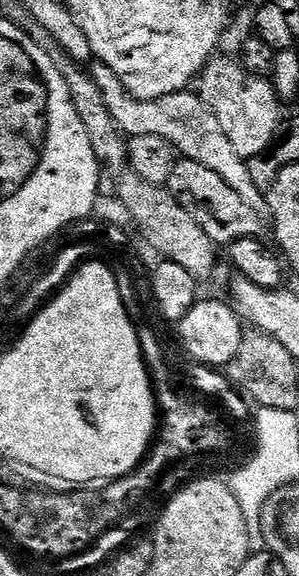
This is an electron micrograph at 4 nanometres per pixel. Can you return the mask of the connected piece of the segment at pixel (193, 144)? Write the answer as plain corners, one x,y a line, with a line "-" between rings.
95,62
89,68
93,82
97,82
97,90
101,90
101,98
105,98
105,106
109,114
113,114
113,122
123,132
123,135
130,138
141,134
157,134
157,138
165,138
180,157
201,162
208,170
213,170
220,178
225,178
225,183
237,193
253,210
263,214
267,212
267,197
253,182
249,175
249,166
246,160
233,150
229,143
229,137
217,118
213,118
213,110
205,106
203,99
194,91
184,90
174,92
165,98
156,100
137,100
125,90
123,83
109,70
109,66

